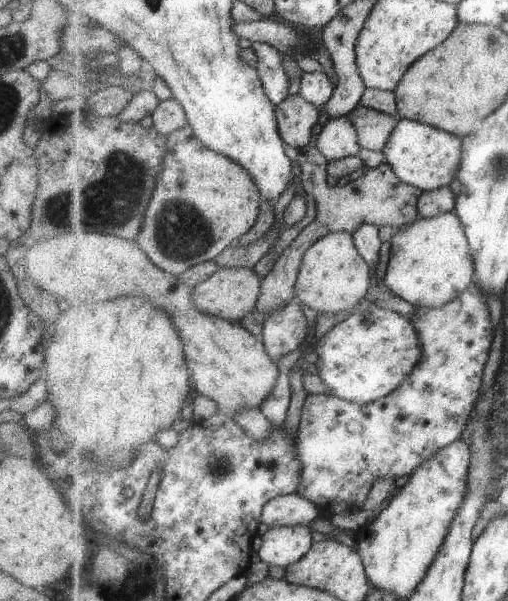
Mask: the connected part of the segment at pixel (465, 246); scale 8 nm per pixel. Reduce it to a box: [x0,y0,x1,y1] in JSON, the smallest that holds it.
[384,210,477,307]

